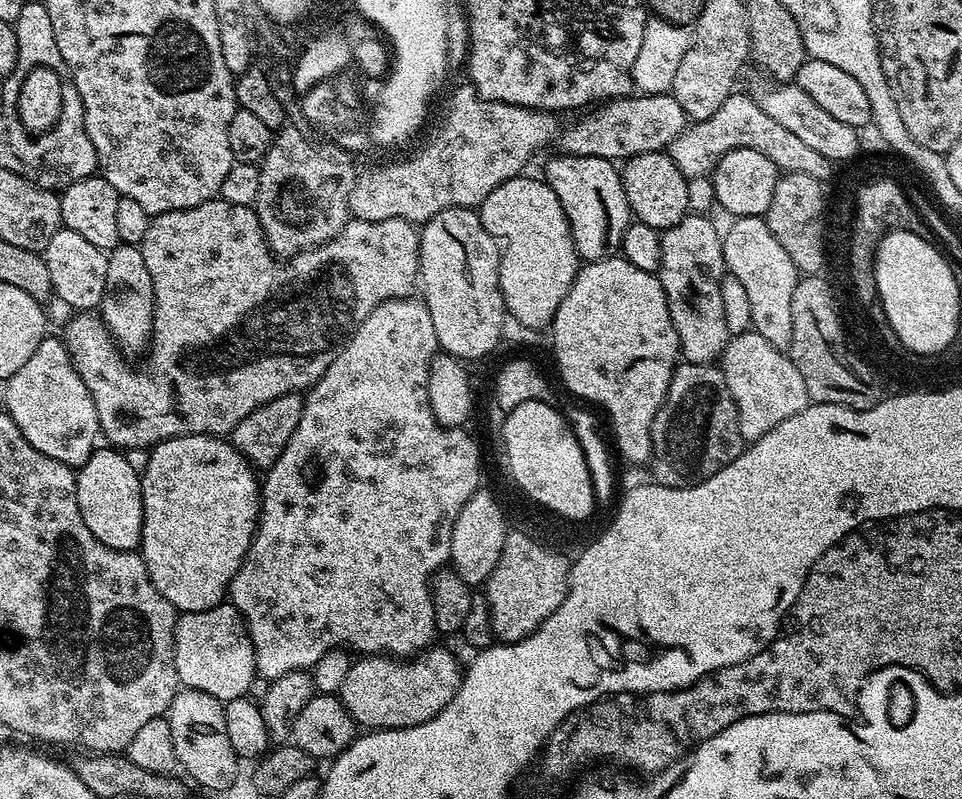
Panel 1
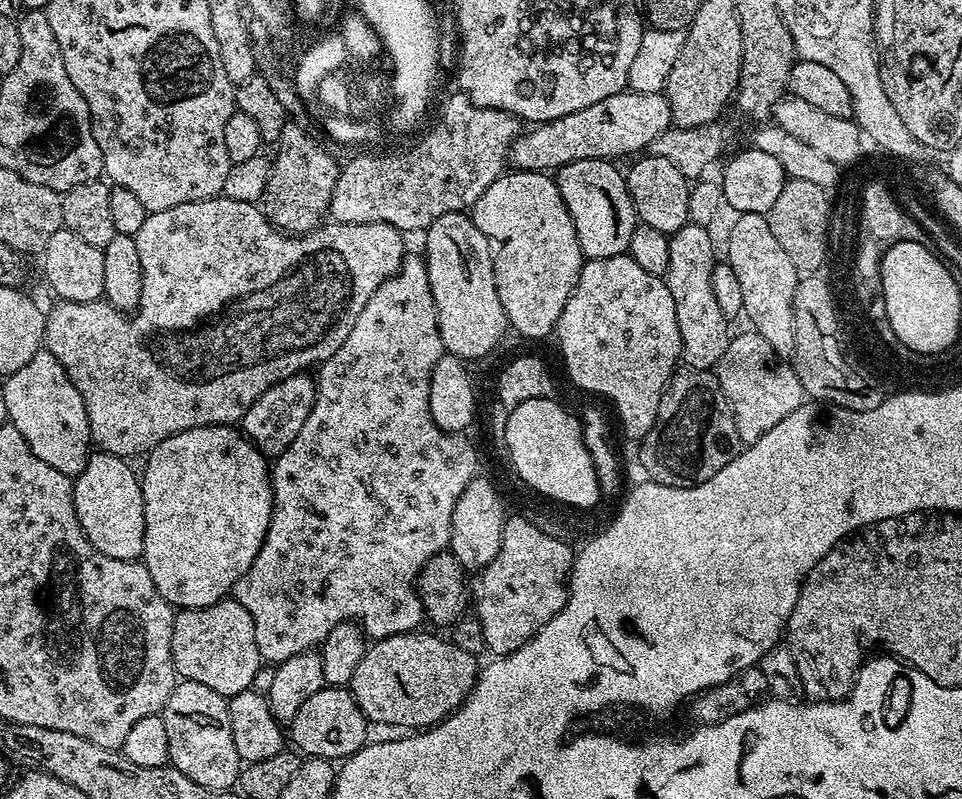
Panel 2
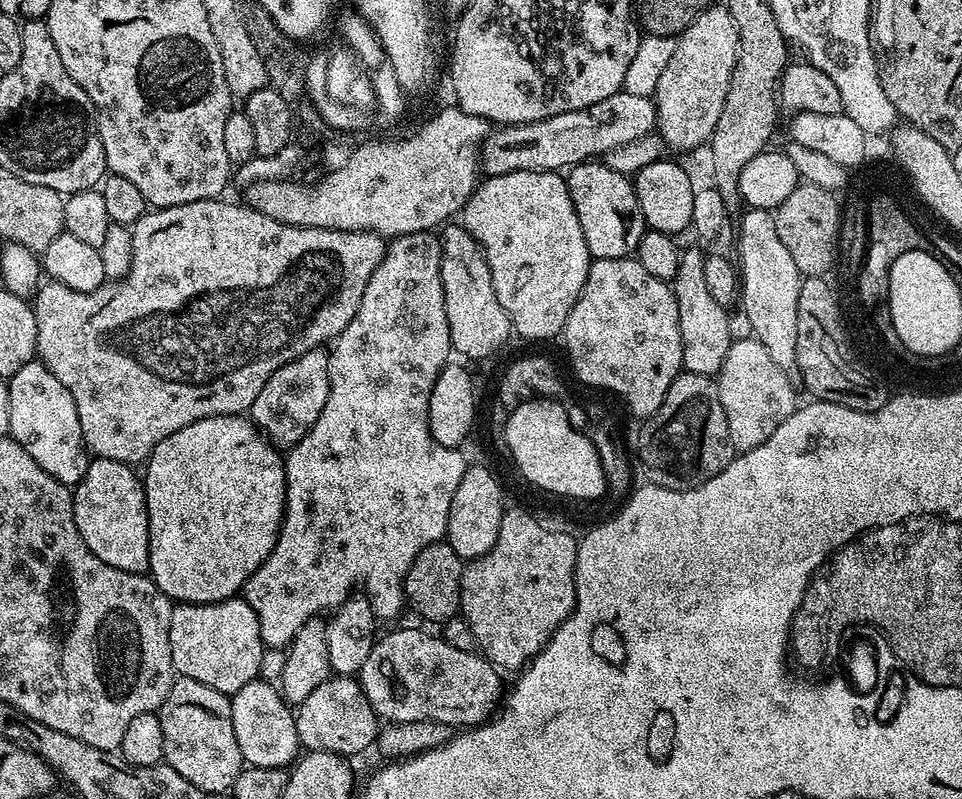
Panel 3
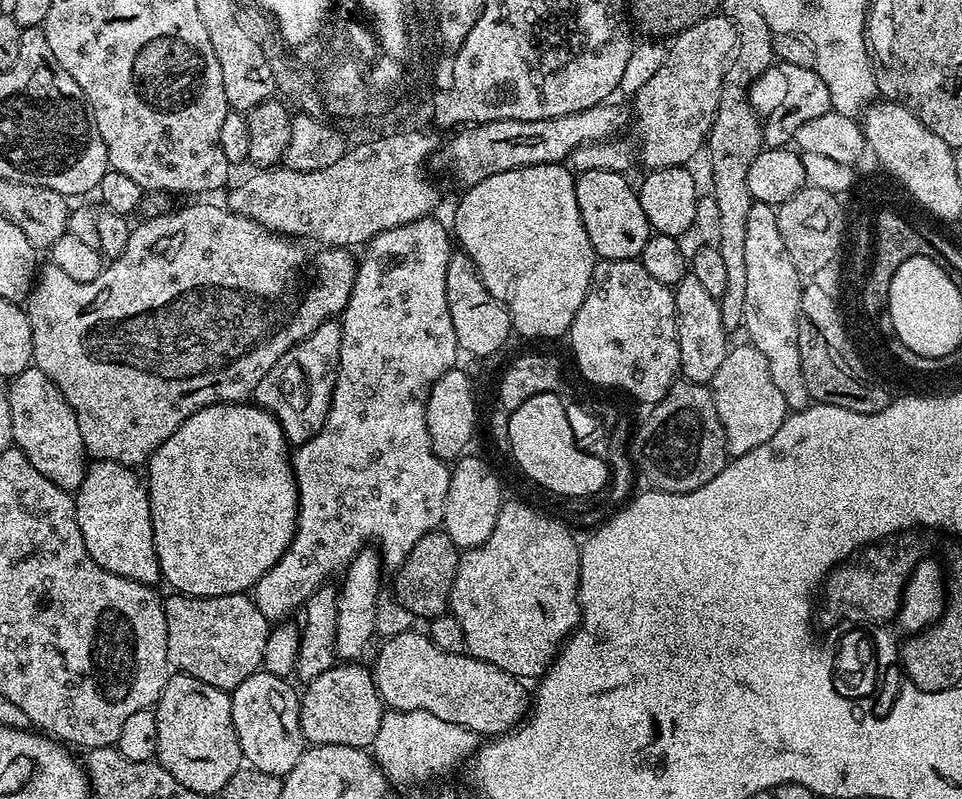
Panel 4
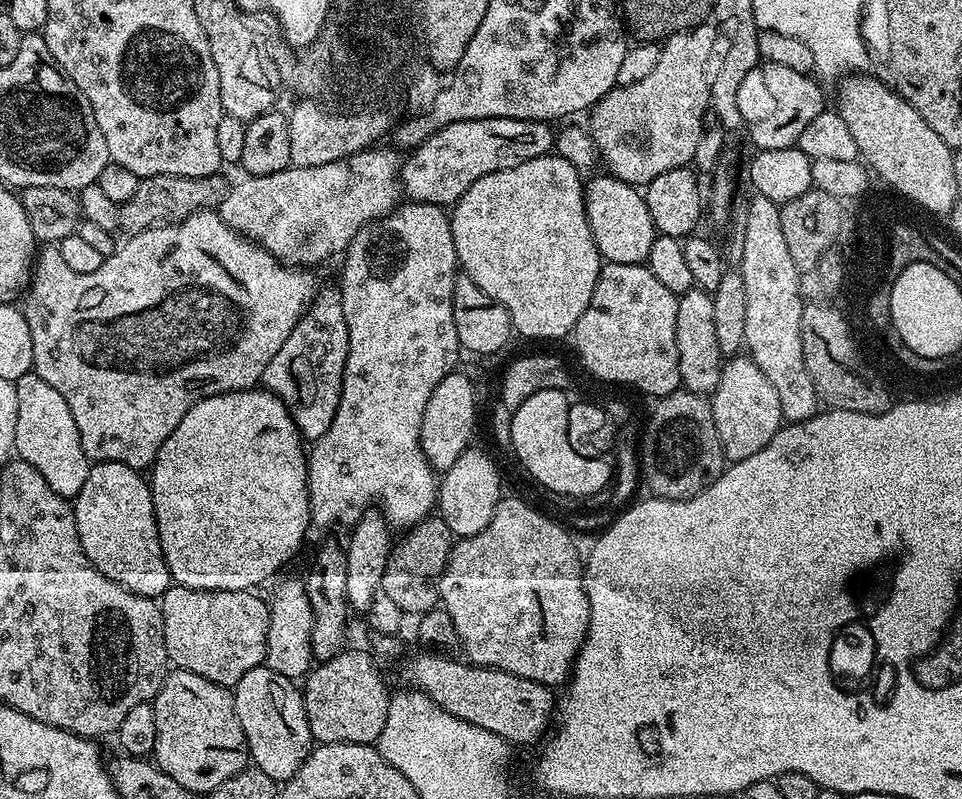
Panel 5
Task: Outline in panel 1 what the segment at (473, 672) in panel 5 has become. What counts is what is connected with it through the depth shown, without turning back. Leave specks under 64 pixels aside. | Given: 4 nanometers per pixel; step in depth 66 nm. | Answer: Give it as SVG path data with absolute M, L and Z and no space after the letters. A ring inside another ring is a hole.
M433 646L411 658L361 655L353 659L338 693L352 716L353 724L364 730L409 728L430 722L454 698L460 685L462 664L452 652Z

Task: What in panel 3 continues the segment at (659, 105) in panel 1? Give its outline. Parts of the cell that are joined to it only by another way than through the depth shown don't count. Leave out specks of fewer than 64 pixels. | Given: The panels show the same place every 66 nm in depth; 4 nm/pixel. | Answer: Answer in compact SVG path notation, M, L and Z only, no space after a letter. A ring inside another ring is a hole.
M623 90L594 102L582 110L554 114L529 124L509 124L489 131L480 145L480 163L485 177L511 172L560 172L574 164L602 158L614 146L626 146L636 138L653 135L656 106L652 96L639 96Z

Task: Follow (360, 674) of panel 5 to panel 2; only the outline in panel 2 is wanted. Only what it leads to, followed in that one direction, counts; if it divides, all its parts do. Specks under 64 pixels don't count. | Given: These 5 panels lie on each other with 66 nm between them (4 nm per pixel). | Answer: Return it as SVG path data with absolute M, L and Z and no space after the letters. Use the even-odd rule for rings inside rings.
M326 686L311 696L298 709L298 714L294 714L290 722L290 740L291 743L292 740L296 743L295 751L305 757L343 762L369 743L368 728L370 729L370 721L362 714L349 689L344 686Z

